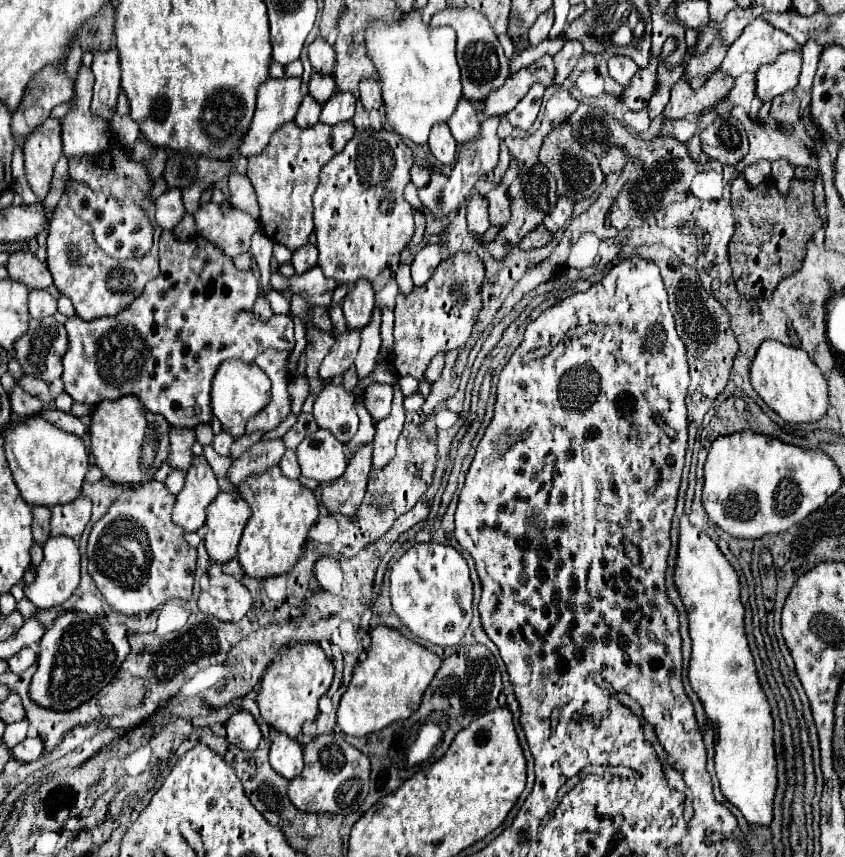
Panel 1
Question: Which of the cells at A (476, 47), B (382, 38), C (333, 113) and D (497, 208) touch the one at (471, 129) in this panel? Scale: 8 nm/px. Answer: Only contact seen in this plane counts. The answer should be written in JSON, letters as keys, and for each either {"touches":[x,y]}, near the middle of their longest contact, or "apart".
{"A":{"touches":[469,99]},"B":{"touches":[455,111]},"C":"apart","D":"apart"}

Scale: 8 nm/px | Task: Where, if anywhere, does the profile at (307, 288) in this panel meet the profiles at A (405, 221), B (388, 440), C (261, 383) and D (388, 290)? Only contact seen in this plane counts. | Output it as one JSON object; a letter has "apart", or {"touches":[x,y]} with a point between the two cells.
{"A":{"touches":[326,276]},"B":"apart","C":"apart","D":"apart"}

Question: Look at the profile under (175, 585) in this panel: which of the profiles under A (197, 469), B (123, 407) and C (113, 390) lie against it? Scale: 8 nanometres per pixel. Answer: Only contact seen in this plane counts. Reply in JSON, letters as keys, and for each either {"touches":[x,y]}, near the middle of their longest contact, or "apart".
{"A":{"touches":[172,514]},"B":{"touches":[141,483]},"C":"apart"}

